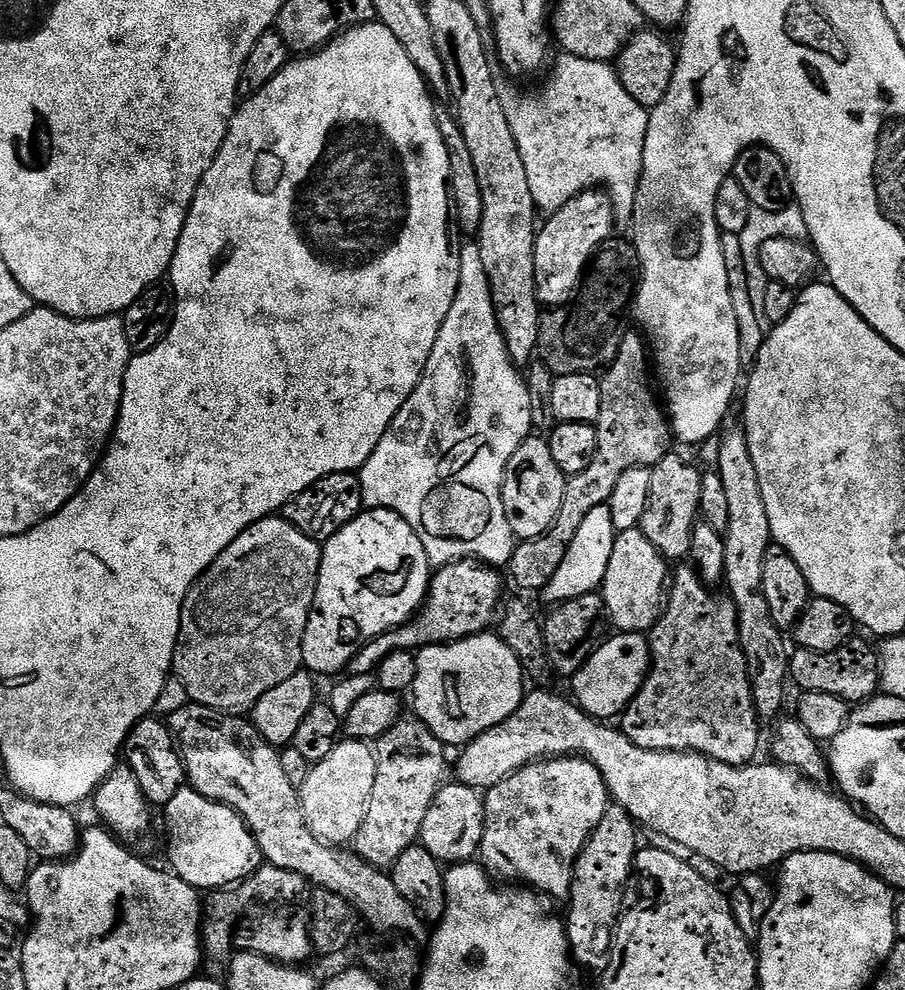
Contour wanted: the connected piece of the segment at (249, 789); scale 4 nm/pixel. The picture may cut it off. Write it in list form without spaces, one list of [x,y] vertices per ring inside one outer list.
[[[190,702],[182,710],[167,717],[166,723],[172,730],[177,748],[180,749],[187,783],[198,794],[219,804],[230,806],[243,816],[244,823],[256,840],[261,857],[267,863],[278,866],[282,870],[294,870],[294,874],[302,874],[302,878],[309,880],[316,888],[325,888],[327,892],[346,898],[346,902],[356,907],[356,913],[359,914],[361,921],[367,927],[369,924],[370,927],[377,928],[380,934],[395,934],[411,938],[416,942],[429,939],[430,932],[429,929],[424,929],[426,924],[421,914],[398,892],[398,887],[385,869],[367,864],[361,856],[356,855],[355,851],[341,850],[339,847],[325,844],[317,836],[312,835],[302,814],[299,791],[294,786],[290,786],[286,773],[282,770],[280,752],[273,745],[268,744],[266,738],[262,738],[262,734],[251,719],[210,710],[206,706]]]

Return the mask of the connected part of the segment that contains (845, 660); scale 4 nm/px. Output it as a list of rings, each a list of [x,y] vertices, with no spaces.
[[[859,638],[849,640],[832,653],[812,652],[810,649],[797,647],[791,653],[788,670],[791,683],[797,684],[800,692],[834,694],[834,698],[847,700],[852,706],[871,700],[880,688],[880,658],[877,649],[863,644]]]

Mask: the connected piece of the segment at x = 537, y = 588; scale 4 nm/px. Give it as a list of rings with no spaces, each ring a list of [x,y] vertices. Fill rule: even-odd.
[[[629,330],[624,335],[614,362],[609,364],[603,373],[600,389],[602,414],[598,414],[595,423],[598,450],[594,454],[594,462],[590,462],[590,466],[586,466],[582,474],[574,474],[565,479],[562,510],[558,510],[558,518],[554,526],[550,526],[548,533],[533,540],[519,541],[516,549],[512,551],[512,580],[524,592],[543,593],[544,588],[560,569],[566,550],[569,549],[570,542],[574,541],[586,514],[598,506],[607,504],[614,494],[614,486],[618,486],[618,478],[622,478],[626,470],[652,469],[665,455],[673,451],[672,425],[665,405],[654,387],[654,376],[650,371],[649,345],[639,331]]]

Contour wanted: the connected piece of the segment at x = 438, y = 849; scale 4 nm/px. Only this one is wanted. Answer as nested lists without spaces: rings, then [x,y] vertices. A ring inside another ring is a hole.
[[[459,782],[448,783],[441,783],[434,802],[430,802],[430,810],[426,810],[426,819],[422,821],[418,844],[428,850],[441,865],[467,864],[480,851],[484,833],[484,798],[475,788]]]

